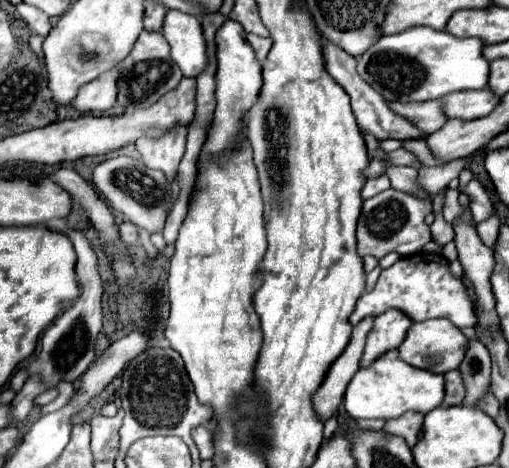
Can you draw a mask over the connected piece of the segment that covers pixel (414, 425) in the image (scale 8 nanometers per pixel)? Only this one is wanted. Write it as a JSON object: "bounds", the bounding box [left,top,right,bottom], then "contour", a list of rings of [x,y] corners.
{"bounds":[382,412,424,448],"contour":[[[408,412],[400,418],[394,418],[394,420],[388,420],[382,428],[382,432],[386,432],[388,436],[400,436],[406,440],[406,444],[410,448],[416,446],[418,442],[418,434],[422,430],[422,422],[424,422],[424,416],[422,414],[416,414],[416,412]]]}

